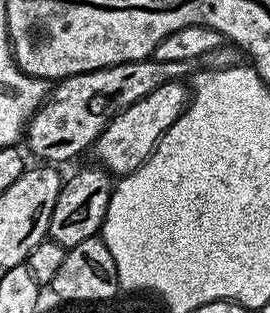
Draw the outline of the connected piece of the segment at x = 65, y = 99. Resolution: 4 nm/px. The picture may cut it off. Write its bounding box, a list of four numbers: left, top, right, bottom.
[24,46,240,164]

